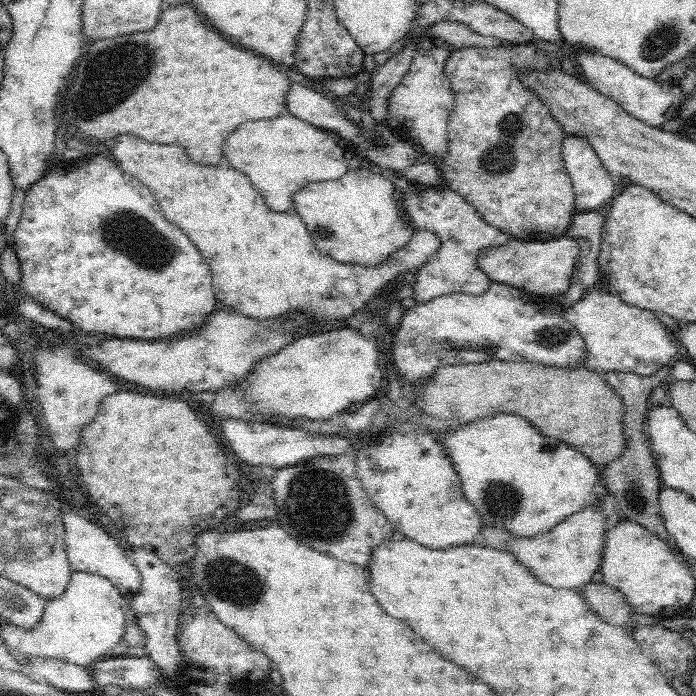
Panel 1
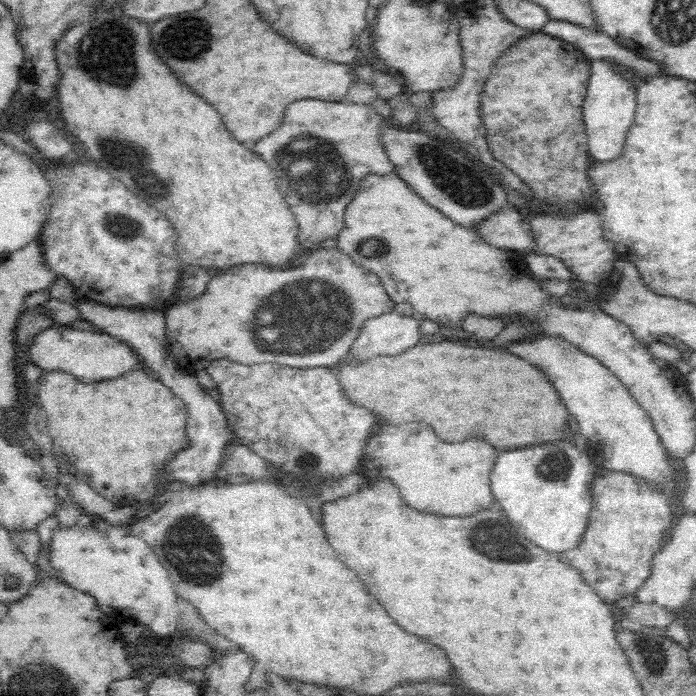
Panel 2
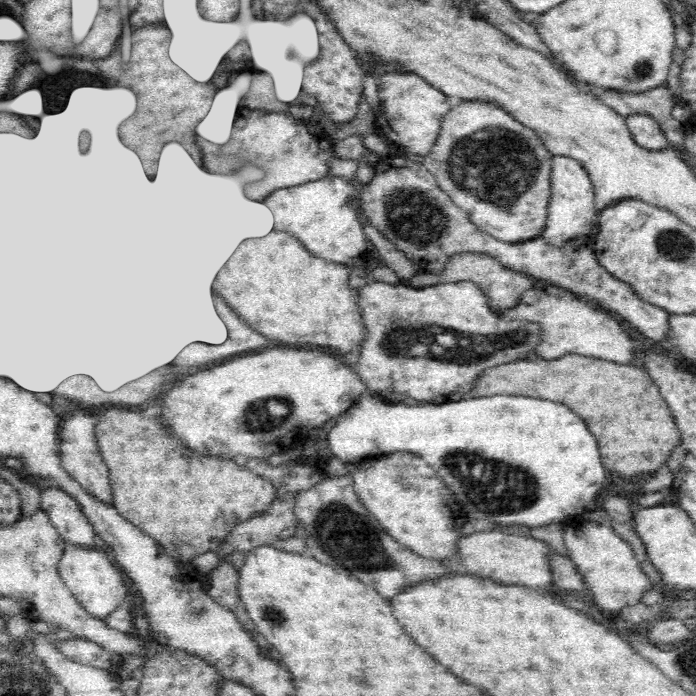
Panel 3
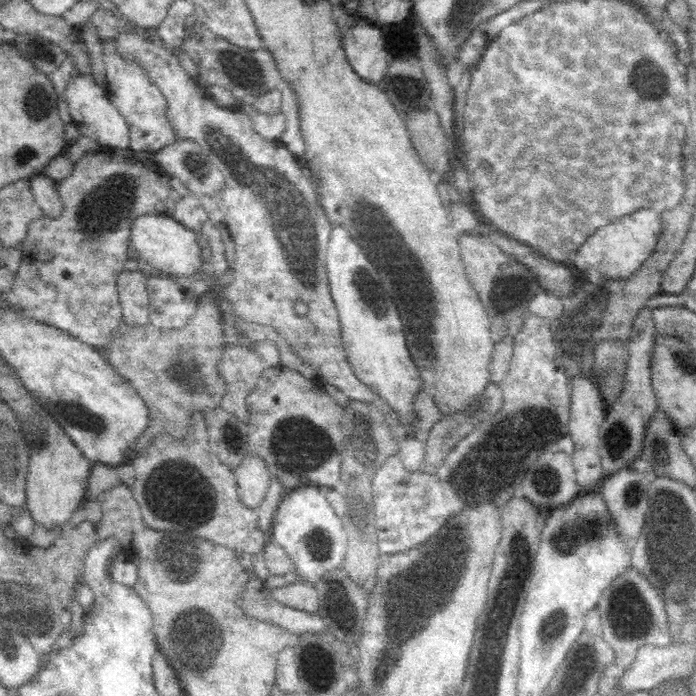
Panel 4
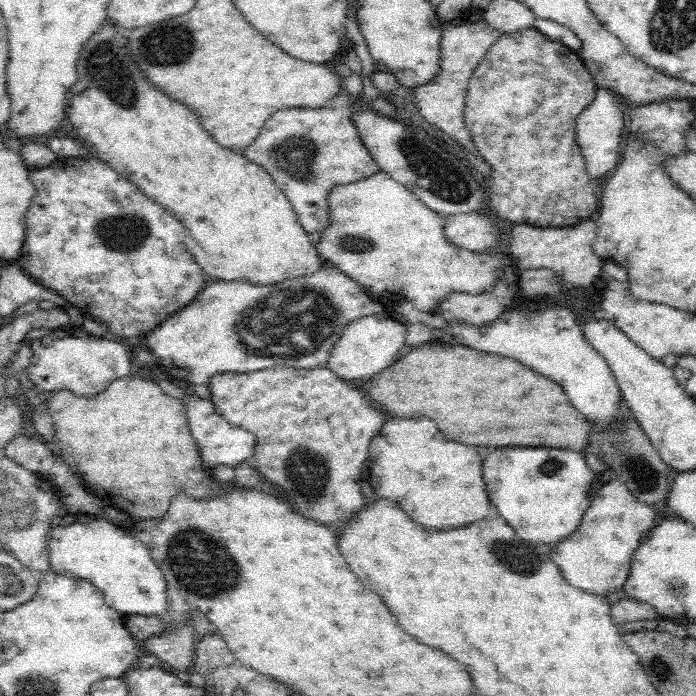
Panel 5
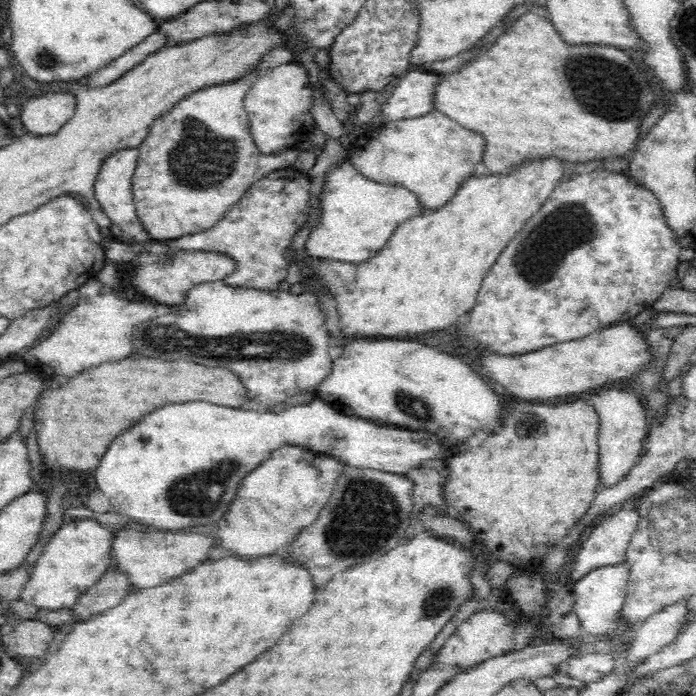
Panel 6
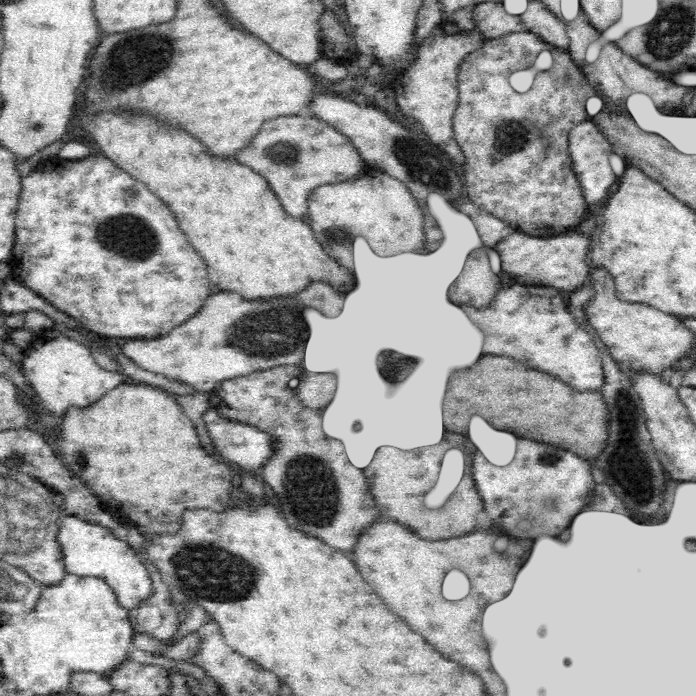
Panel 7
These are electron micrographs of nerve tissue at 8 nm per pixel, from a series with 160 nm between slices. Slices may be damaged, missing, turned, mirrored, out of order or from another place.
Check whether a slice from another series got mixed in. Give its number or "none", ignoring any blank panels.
4

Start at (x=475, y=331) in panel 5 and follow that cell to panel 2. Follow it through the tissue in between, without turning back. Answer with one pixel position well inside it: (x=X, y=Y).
(x=621, y=437)

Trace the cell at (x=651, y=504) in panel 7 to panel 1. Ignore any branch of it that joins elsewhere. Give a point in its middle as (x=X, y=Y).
(x=634, y=479)

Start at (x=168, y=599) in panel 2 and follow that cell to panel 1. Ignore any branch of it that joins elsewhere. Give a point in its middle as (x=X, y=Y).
(x=90, y=549)

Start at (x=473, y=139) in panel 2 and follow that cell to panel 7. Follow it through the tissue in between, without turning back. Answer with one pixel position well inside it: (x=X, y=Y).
(x=429, y=92)

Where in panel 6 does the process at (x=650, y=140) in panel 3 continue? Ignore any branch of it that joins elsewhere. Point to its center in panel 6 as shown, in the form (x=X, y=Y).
(x=43, y=114)

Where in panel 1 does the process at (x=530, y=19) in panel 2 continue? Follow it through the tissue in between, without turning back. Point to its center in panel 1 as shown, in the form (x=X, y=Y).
(x=484, y=19)

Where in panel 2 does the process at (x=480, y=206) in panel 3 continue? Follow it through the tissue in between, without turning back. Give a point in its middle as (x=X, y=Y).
(x=532, y=105)

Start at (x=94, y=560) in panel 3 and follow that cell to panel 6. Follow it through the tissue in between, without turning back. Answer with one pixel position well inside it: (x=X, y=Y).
(x=598, y=599)

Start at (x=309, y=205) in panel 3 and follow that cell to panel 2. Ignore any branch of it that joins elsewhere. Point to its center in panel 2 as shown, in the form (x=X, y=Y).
(x=446, y=271)

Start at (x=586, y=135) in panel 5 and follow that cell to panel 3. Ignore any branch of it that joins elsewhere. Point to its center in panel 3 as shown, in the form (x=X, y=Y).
(x=572, y=207)

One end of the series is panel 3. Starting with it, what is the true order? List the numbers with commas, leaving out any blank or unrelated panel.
3, 6, 1, 7, 5, 2

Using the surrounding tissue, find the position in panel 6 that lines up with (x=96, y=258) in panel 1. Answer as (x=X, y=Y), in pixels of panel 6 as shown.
(x=599, y=258)

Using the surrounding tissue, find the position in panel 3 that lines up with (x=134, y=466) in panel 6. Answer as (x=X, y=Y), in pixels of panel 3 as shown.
(x=561, y=466)

